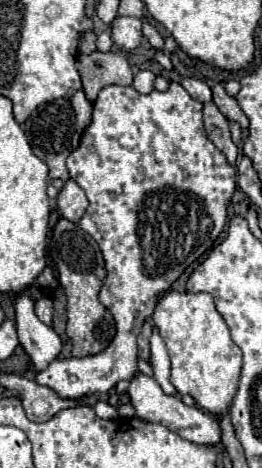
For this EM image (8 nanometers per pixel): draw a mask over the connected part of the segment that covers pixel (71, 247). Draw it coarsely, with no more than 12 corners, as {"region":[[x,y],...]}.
{"region":[[60,218],[40,288],[66,290],[72,356],[112,342],[98,302],[106,270],[96,240]]}

